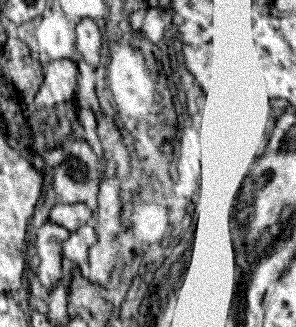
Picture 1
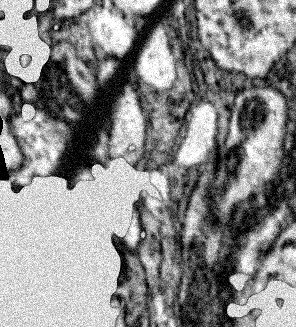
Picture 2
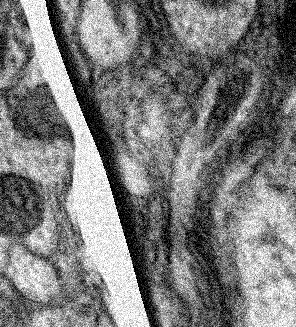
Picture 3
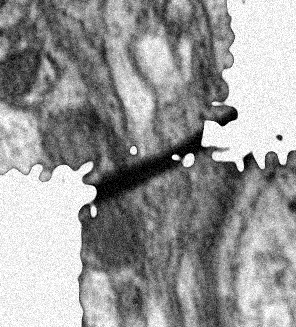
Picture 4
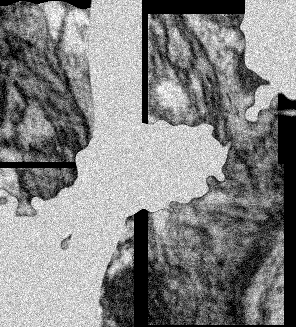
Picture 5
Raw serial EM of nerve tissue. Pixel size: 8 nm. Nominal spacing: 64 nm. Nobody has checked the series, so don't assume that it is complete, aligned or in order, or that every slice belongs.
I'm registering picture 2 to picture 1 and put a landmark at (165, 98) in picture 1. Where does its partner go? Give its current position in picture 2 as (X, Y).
(186, 73)

